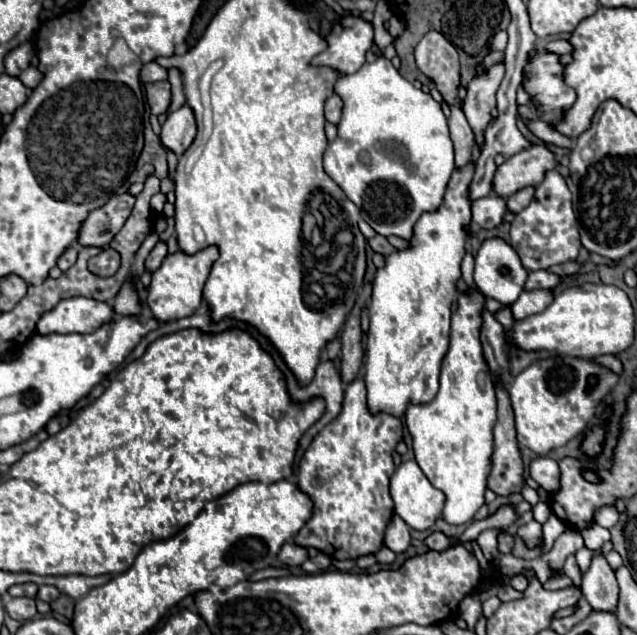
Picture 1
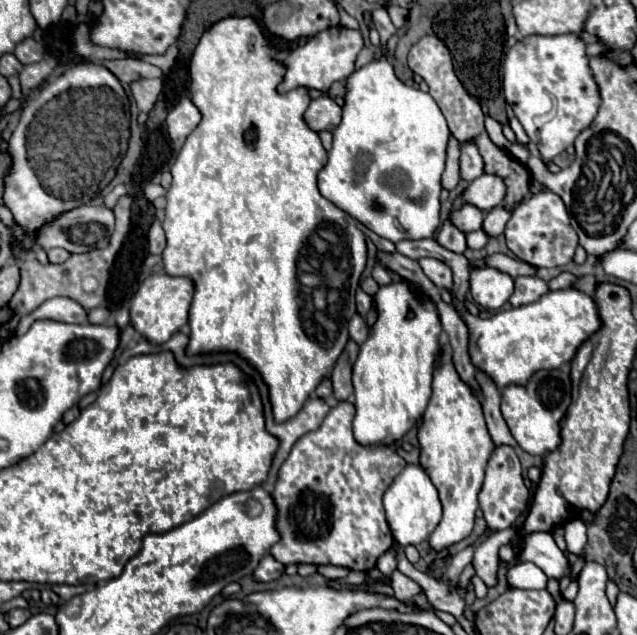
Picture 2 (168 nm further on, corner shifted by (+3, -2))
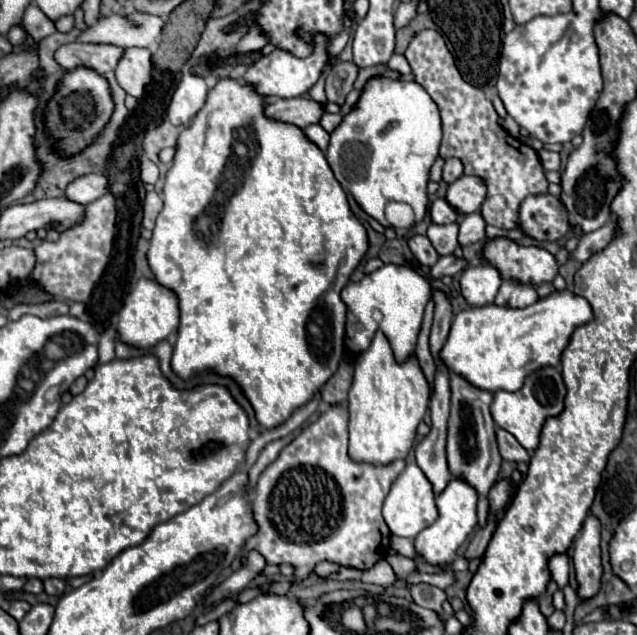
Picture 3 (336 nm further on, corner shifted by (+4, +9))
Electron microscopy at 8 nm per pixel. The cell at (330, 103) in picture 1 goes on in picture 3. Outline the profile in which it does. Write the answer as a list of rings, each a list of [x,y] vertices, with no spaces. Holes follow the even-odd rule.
[[[295,97],[295,99],[273,99],[265,105],[263,113],[269,119],[291,123],[291,125],[303,129],[307,125],[319,123],[325,109],[319,103],[315,103],[313,99]]]

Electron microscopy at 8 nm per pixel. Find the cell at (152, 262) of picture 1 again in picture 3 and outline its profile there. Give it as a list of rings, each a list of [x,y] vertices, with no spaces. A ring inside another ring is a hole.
[[[155,191],[145,195],[145,199],[143,199],[143,227],[147,227],[147,229],[155,227],[155,217],[161,211],[161,207],[163,207],[163,201]]]

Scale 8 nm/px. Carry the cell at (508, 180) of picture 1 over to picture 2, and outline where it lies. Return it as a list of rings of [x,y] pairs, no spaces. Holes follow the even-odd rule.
[[[484,172],[480,178],[468,184],[468,188],[464,190],[464,200],[488,212],[504,202],[506,188],[508,186],[504,184],[504,180],[500,180],[500,176],[492,176]]]

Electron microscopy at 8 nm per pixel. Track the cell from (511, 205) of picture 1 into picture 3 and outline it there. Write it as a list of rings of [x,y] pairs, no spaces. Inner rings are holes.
[[[471,213],[465,215],[459,223],[459,245],[467,247],[471,243],[483,241],[485,239],[485,221],[481,217],[481,213]]]

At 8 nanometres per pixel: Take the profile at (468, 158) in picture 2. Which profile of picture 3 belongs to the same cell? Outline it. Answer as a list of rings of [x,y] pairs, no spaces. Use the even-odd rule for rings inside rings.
[[[447,159],[443,165],[443,181],[453,183],[463,175],[463,165],[459,159]]]

